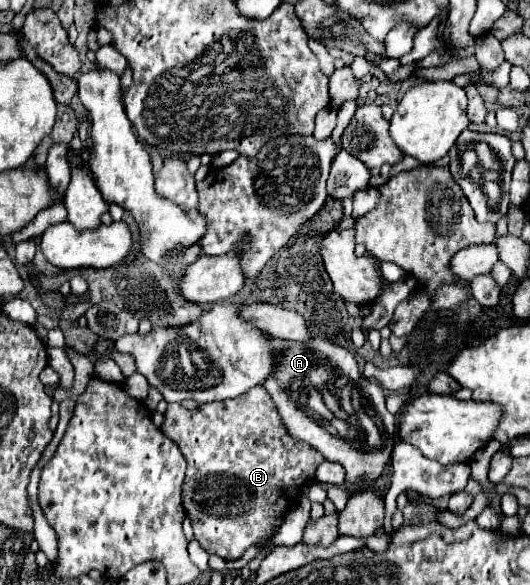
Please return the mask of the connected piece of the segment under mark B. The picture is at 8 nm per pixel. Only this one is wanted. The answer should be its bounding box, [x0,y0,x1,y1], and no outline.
[161,387,325,559]

